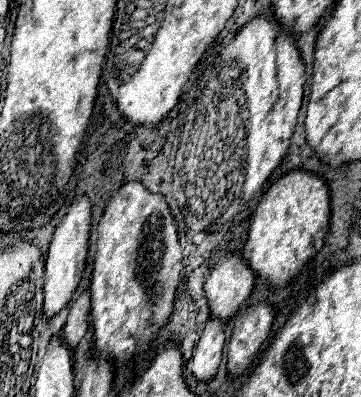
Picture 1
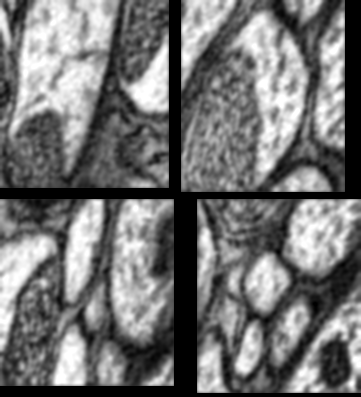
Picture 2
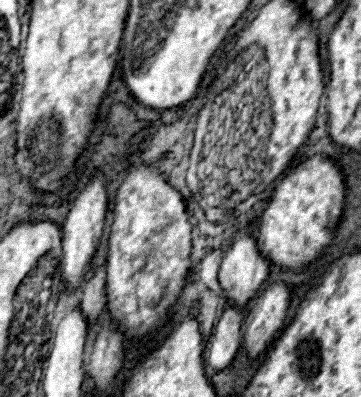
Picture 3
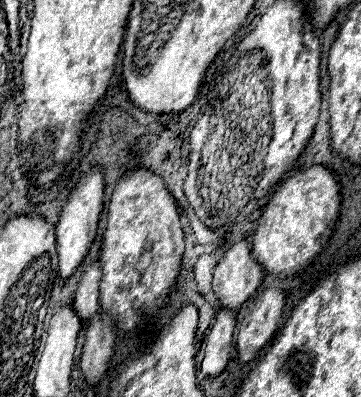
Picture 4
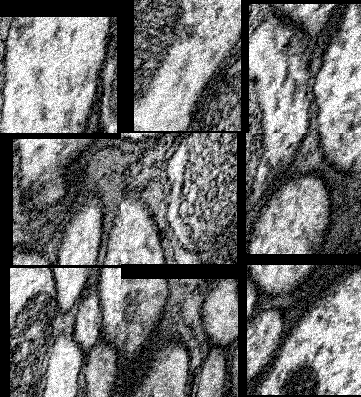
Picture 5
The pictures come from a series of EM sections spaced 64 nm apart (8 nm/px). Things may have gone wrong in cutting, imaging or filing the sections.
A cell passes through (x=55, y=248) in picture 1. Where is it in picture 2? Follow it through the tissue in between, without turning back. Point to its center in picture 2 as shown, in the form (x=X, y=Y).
(x=82, y=247)

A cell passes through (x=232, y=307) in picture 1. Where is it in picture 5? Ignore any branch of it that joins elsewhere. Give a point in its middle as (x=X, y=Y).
(x=225, y=314)

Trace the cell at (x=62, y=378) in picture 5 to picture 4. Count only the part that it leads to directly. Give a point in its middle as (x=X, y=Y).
(x=52, y=383)

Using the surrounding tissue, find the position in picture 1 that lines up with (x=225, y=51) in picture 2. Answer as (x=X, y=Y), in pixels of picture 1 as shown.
(x=220, y=51)

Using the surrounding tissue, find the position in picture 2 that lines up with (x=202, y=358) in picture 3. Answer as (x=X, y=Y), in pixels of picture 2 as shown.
(x=226, y=364)

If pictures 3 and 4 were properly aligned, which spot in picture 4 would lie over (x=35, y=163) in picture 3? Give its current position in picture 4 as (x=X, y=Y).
(x=33, y=168)

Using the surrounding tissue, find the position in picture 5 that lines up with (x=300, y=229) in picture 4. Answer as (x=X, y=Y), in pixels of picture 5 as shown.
(x=294, y=243)

